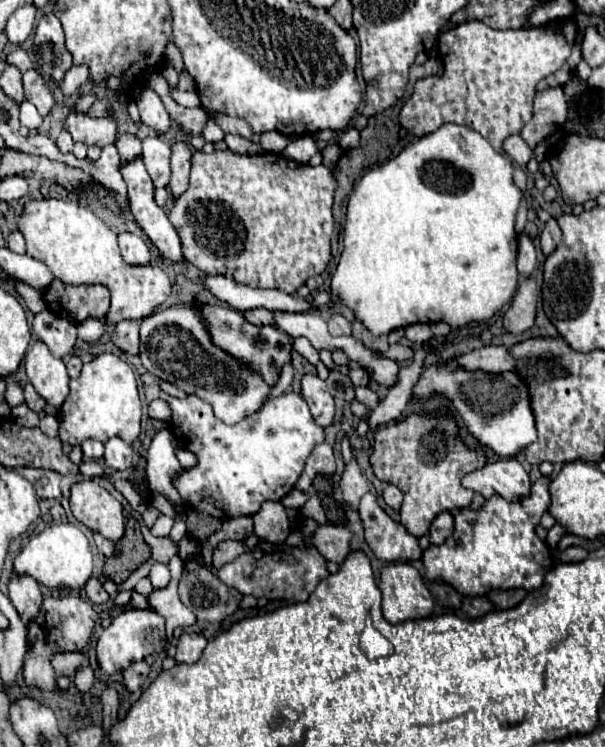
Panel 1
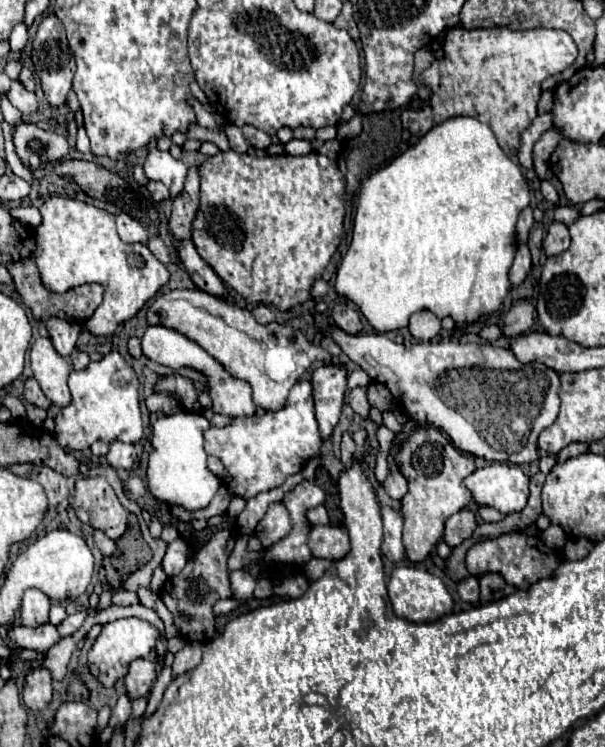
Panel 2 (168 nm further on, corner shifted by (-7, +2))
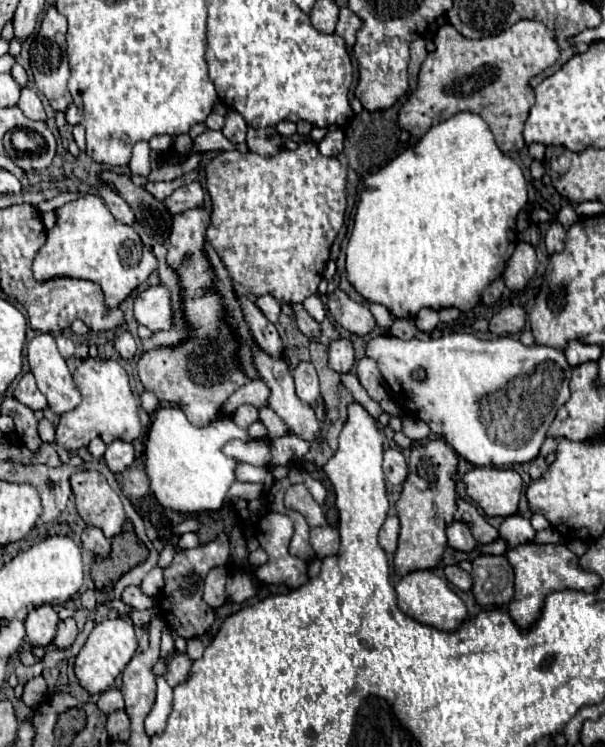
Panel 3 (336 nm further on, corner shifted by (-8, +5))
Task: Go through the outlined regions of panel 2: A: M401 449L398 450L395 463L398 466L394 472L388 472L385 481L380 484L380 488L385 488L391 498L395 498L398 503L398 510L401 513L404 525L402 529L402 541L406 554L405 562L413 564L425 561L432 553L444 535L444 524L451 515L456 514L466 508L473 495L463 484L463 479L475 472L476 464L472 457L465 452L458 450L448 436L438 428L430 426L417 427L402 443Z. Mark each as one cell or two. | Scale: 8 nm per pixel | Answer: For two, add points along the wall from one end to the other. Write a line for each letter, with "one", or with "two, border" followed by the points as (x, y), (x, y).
A: two, border (397, 469), (407, 482), (407, 491), (397, 502)

